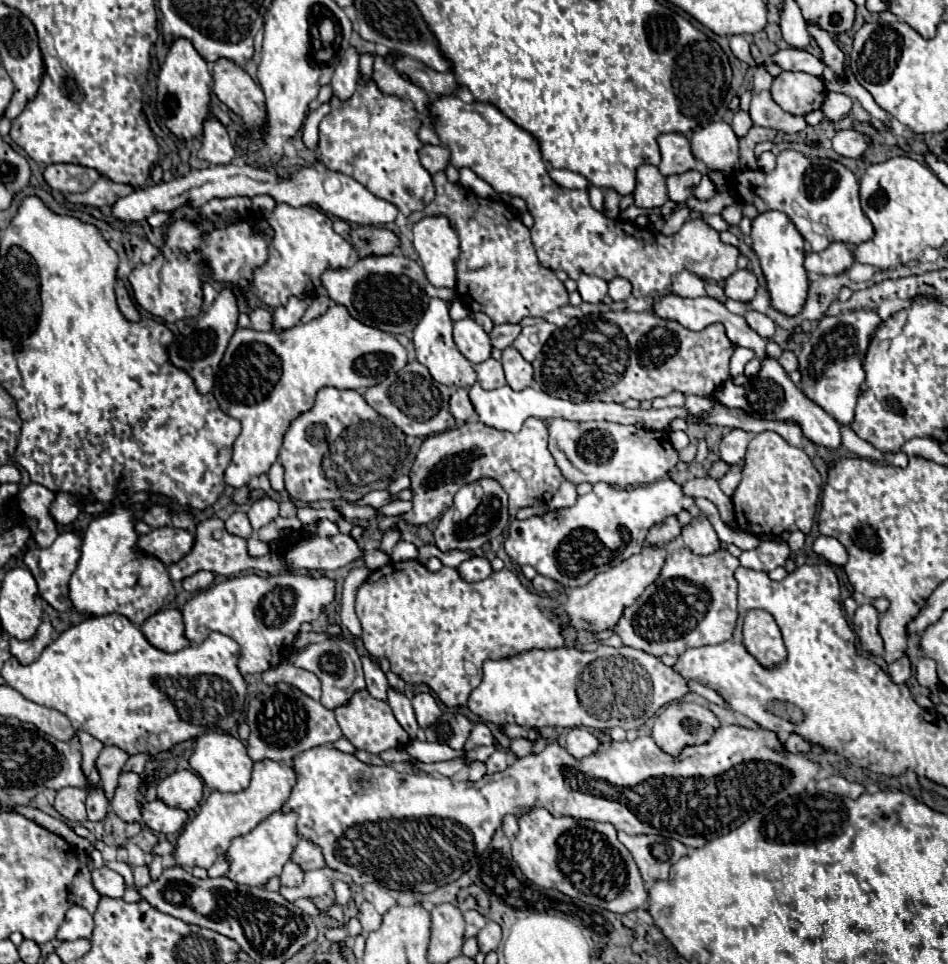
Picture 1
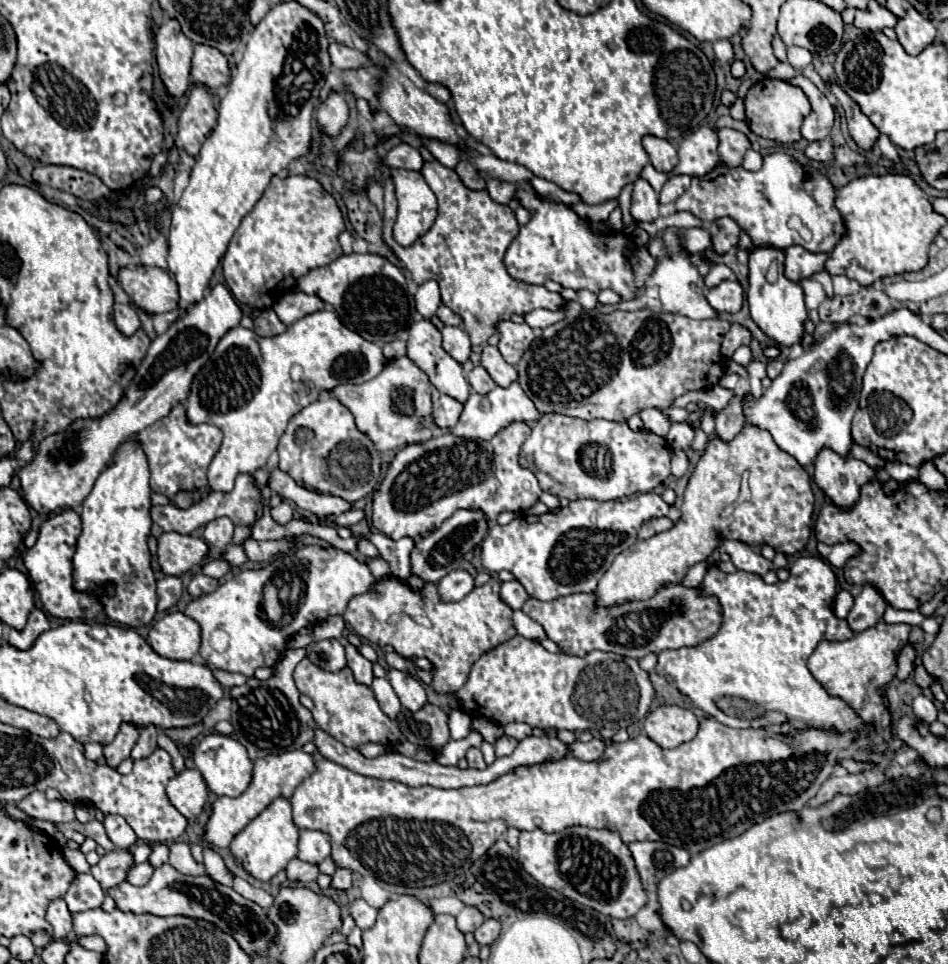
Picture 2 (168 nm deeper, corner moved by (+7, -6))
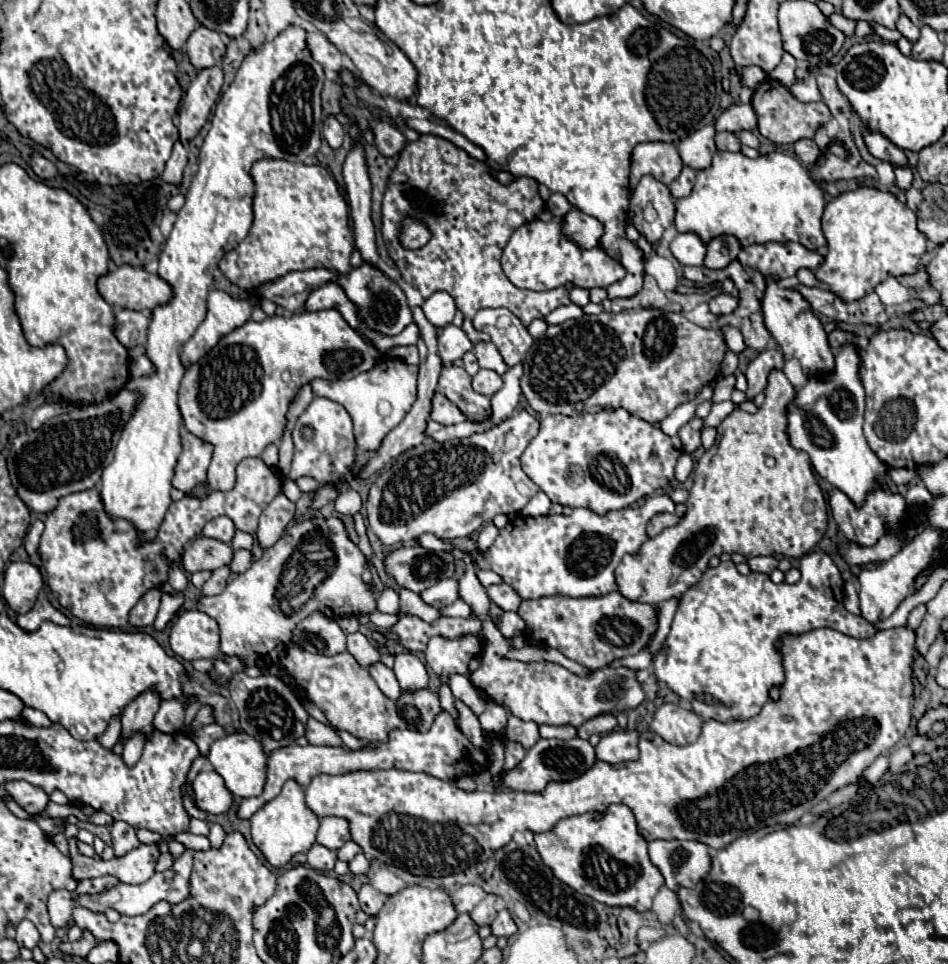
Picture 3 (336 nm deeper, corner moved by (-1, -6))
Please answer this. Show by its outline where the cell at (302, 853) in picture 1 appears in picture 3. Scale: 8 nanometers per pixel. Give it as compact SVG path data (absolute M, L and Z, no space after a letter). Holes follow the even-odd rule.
M326 816L320 820L320 830L316 836L318 844L324 844L330 850L338 850L348 838L348 820L340 820L340 816Z

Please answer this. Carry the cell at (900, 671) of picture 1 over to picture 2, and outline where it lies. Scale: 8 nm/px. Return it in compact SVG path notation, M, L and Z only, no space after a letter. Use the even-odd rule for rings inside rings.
M904 646L900 656L898 656L898 672L896 672L898 680L906 680L910 676L910 672L914 670L914 658L916 658L914 648Z

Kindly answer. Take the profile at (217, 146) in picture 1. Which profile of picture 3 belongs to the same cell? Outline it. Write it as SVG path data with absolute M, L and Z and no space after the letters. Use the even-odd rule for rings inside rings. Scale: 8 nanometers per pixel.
M220 66L202 68L186 90L178 111L179 140L192 140L200 128L206 124L212 106L216 104L224 84L224 74Z

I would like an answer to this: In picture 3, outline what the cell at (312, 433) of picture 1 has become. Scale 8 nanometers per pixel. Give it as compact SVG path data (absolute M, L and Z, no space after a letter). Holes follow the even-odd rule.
M316 396L308 404L308 408L302 412L302 416L296 420L292 436L294 436L296 450L294 450L294 460L288 474L290 480L296 480L300 476L310 476L318 480L320 484L326 484L326 482L342 480L352 470L354 452L356 452L354 434L352 434L352 418L340 404L328 398Z

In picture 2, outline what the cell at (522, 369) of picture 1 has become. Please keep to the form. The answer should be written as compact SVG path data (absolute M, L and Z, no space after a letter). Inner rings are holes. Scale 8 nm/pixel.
M484 346L484 352L482 352L482 366L488 370L488 374L492 376L492 380L502 386L502 388L508 388L508 384L516 382L518 380L518 372L512 364L508 364L502 356L500 356L500 350L496 346Z

